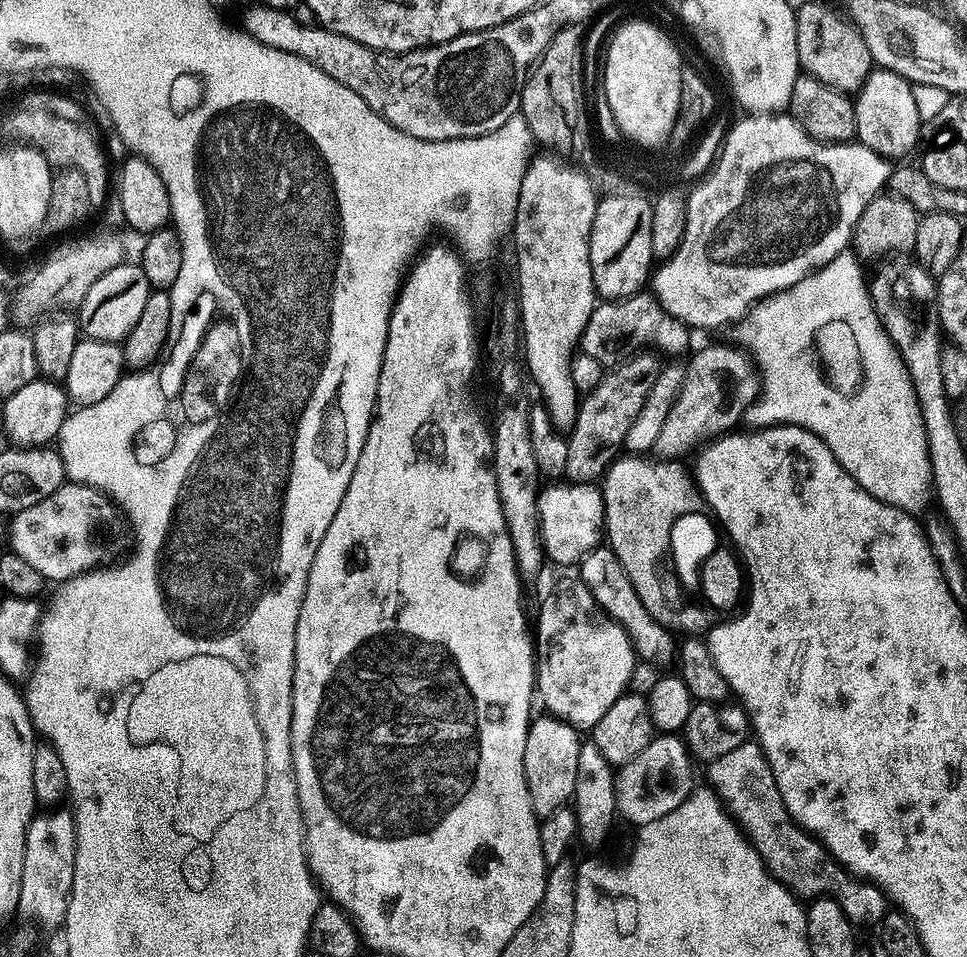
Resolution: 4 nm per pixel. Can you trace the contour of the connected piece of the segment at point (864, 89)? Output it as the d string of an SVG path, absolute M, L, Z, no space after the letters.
M874 70L866 78L854 100L856 106L856 140L887 160L900 158L921 143L922 123L915 105L912 84L896 73Z

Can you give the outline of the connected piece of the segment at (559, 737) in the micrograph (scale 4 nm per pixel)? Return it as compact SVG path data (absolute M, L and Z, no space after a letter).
M540 714L529 723L524 755L524 777L530 794L530 806L537 818L554 814L565 807L575 794L578 756L582 745L581 733L555 716Z

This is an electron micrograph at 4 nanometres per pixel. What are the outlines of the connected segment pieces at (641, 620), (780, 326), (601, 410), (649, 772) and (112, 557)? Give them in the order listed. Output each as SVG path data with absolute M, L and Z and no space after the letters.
M601 546L588 553L578 565L578 578L590 590L590 594L598 602L598 606L607 616L630 638L632 649L636 651L637 657L641 661L648 661L657 666L673 663L678 652L677 641L669 629L662 627L657 620L652 617L650 610L642 606L642 598L638 598L638 590L630 582L626 570L622 570L622 562L611 550L611 547Z
M845 250L837 254L832 261L828 264L824 265L823 268L818 268L816 271L812 272L806 278L798 281L794 286L790 286L786 290L782 290L781 292L775 292L773 296L766 296L763 300L758 301L757 304L754 304L749 312L738 321L735 325L736 328L736 340L735 343L739 345L743 351L747 352L748 355L752 359L752 363L755 365L755 368L758 373L758 377L760 380L760 393L757 396L756 400L753 401L751 405L749 405L747 412L744 414L743 423L745 425L751 426L753 429L759 430L762 428L775 428L778 424L793 424L794 426L798 426L799 428L804 428L807 432L813 432L817 438L819 438L822 442L826 442L826 446L830 450L830 454L834 454L834 458L836 461L840 463L842 467L844 467L849 474L854 477L863 488L870 493L874 498L878 498L883 504L889 504L890 506L894 506L895 508L900 508L903 512L910 512L913 514L920 514L920 511L923 510L924 507L928 504L928 496L930 500L930 493L933 491L932 487L932 463L930 462L930 454L928 453L928 432L924 428L924 418L922 416L922 410L920 409L920 402L916 397L916 390L912 385L912 378L908 373L908 367L904 365L904 359L900 356L900 351L896 348L896 343L890 339L878 314L876 313L876 307L872 305L872 294L870 291L869 281L864 280L864 272L862 269L862 261L859 256L856 255L855 251Z
M633 355L615 365L600 385L579 401L576 421L566 436L568 449L563 479L567 483L596 484L608 471L612 461L621 455L626 430L630 430L630 422L638 418L638 410L642 410L642 402L646 402L654 386L654 378L658 378L662 367L659 355L640 355Z
M657 735L646 746L646 750L642 750L642 754L630 758L630 762L619 765L618 771L615 773L617 813L621 817L625 816L633 826L649 824L658 818L662 818L662 814L670 814L670 810L674 810L674 806L678 806L684 801L694 787L692 768L688 765L688 760L690 761L689 753L679 735Z
M65 482L61 488L54 490L54 494L50 494L50 498L42 498L42 502L37 502L28 509L22 509L11 517L10 522L12 522L11 551L16 552L18 558L30 562L30 566L37 568L38 574L42 574L48 582L73 580L83 572L93 571L97 565L111 565L119 561L130 548L130 529L120 509L112 503L110 497L85 484Z

